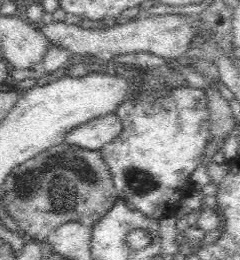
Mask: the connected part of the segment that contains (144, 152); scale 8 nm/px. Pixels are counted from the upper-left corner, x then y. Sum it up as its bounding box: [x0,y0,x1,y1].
[99,87,210,220]

